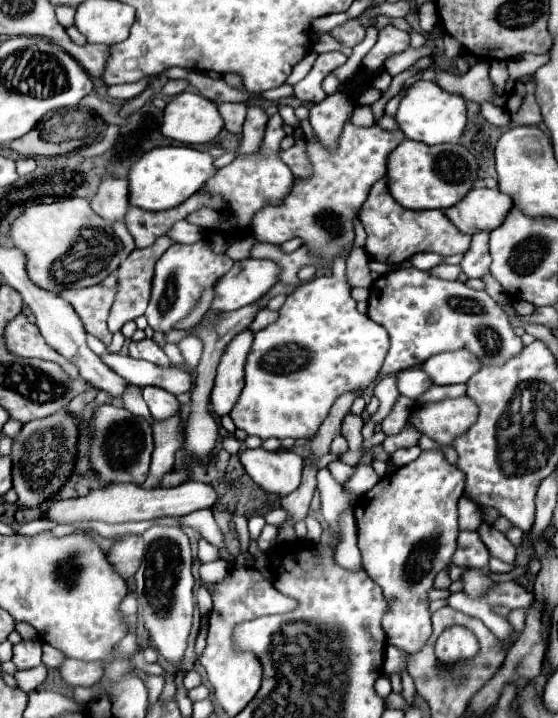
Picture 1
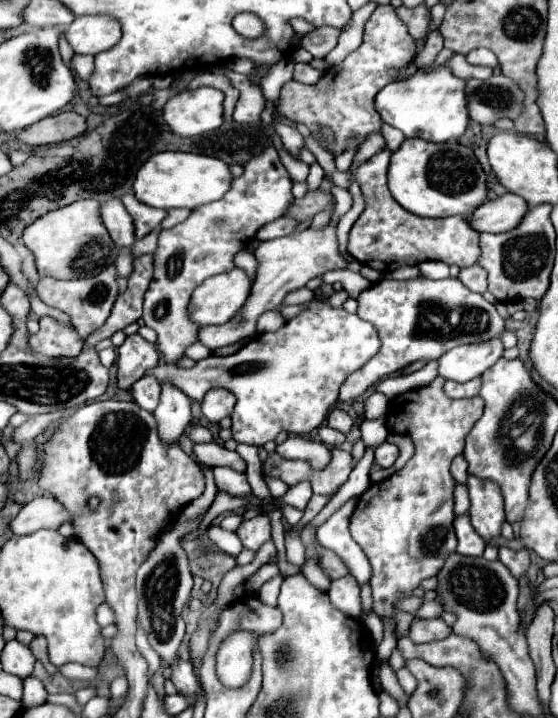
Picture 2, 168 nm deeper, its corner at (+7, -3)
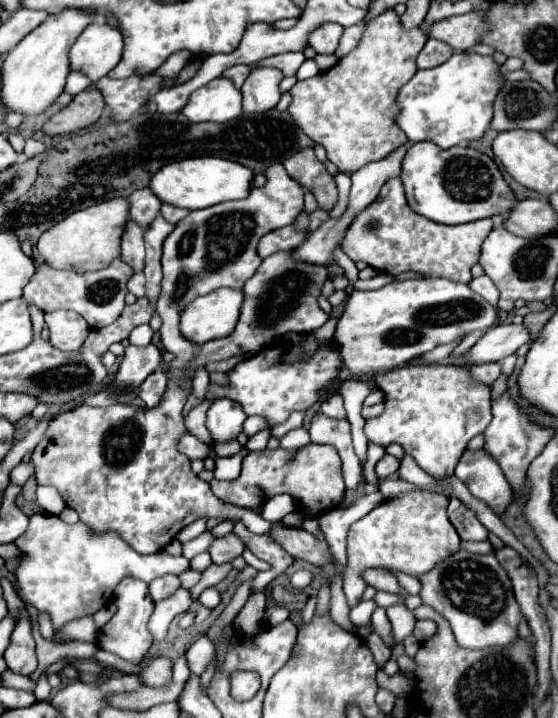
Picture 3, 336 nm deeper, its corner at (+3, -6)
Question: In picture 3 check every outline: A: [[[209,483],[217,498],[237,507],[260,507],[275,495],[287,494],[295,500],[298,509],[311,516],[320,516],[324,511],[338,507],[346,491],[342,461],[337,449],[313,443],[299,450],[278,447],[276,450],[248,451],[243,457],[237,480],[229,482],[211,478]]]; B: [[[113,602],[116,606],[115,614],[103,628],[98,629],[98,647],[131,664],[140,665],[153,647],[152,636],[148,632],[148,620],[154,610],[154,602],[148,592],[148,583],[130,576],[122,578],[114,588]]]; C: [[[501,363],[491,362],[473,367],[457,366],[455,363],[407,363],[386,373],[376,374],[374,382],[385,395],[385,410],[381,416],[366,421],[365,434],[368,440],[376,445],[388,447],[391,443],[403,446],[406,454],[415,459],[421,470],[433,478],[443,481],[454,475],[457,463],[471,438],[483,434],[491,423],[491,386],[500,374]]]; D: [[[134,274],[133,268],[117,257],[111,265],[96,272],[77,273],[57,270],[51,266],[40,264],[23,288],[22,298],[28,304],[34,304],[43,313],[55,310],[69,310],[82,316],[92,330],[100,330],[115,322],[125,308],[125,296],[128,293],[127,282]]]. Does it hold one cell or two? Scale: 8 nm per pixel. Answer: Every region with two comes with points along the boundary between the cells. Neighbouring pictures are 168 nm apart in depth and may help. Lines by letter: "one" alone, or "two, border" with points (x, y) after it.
A: one
B: one
C: two, border (468, 367), (467, 371), (472, 380), (490, 387)
D: one

